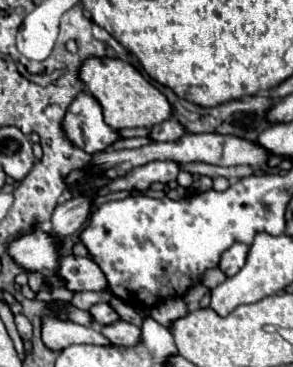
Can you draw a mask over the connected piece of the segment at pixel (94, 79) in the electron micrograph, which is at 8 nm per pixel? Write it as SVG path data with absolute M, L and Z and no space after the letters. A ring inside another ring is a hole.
M90 57L78 69L78 77L86 85L86 91L100 103L104 111L104 121L112 129L122 127L152 127L166 121L172 115L172 107L166 97L148 83L138 69L122 59L110 57Z

